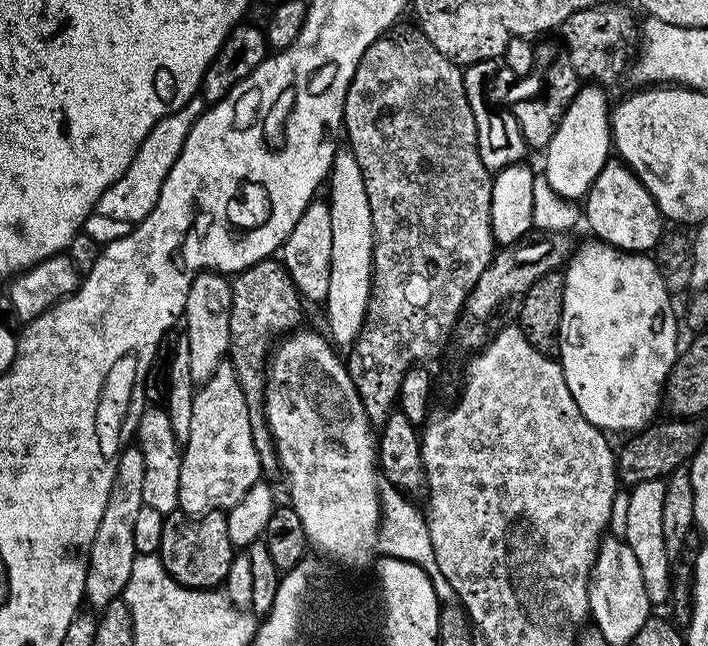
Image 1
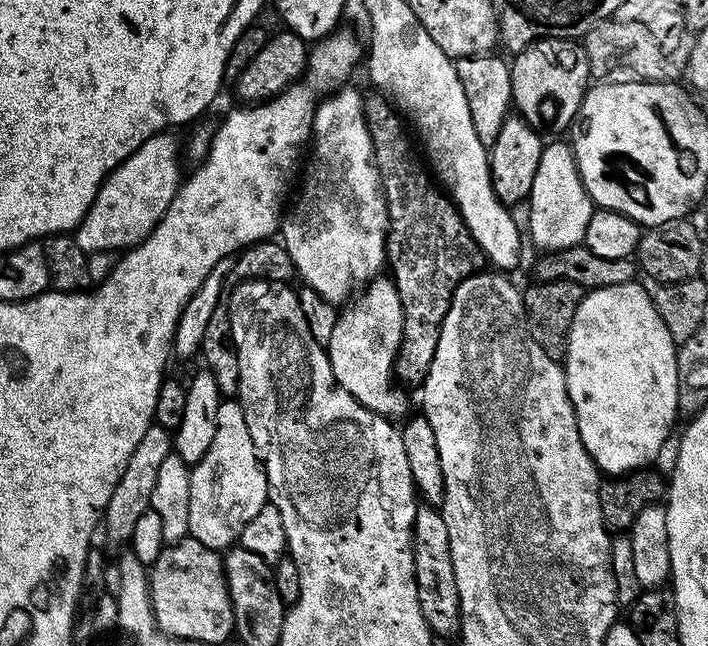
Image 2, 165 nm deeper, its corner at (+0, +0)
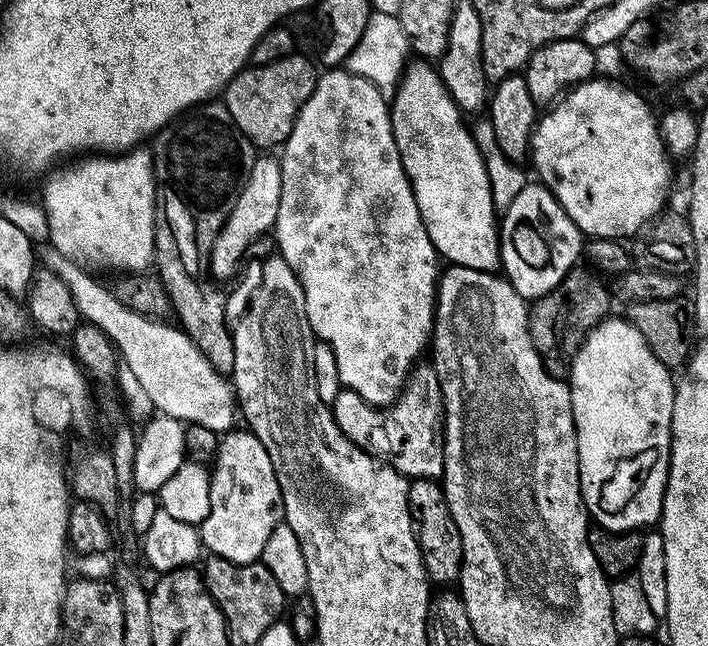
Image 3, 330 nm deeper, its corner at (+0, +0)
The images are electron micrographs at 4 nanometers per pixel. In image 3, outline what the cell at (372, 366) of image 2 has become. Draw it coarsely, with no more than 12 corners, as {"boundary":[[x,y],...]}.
{"boundary":[[431,363],[390,405],[341,390],[350,442],[401,476],[443,477],[444,399]]}

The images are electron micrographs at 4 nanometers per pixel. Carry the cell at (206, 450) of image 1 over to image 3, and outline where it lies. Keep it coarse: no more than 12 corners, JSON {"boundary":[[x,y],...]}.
{"boundary":[[247,430],[219,437],[210,514],[213,556],[255,564],[282,523],[266,446]]}

